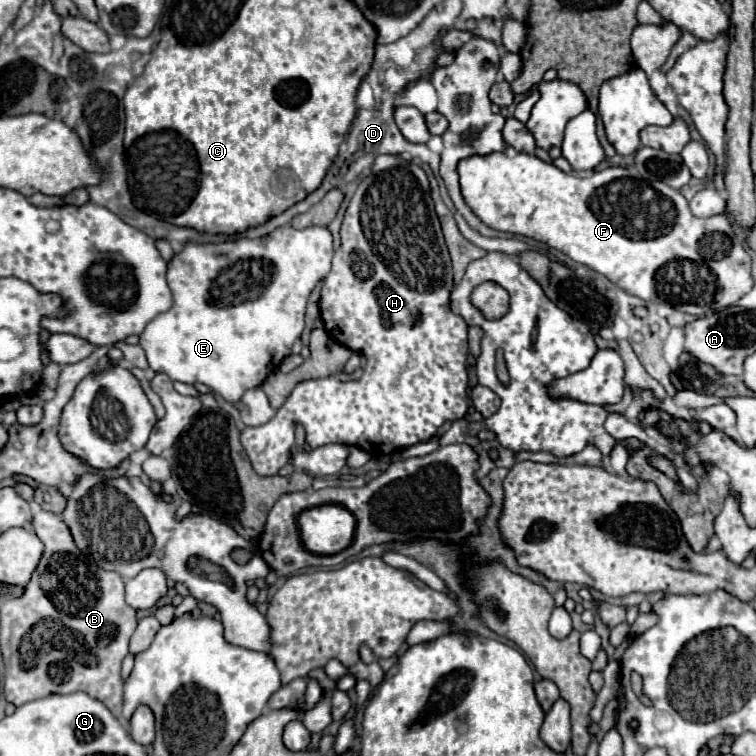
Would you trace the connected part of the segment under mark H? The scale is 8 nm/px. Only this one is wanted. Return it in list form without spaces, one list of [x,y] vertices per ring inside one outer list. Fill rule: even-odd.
[[[397,154],[379,156],[371,174],[361,180],[349,202],[341,226],[341,246],[333,256],[331,272],[323,280],[319,300],[327,334],[349,350],[363,354],[367,358],[365,372],[359,380],[347,382],[341,382],[335,376],[299,382],[287,402],[269,422],[243,428],[241,444],[255,472],[259,476],[277,476],[279,470],[289,462],[295,424],[305,428],[309,446],[339,442],[357,446],[371,456],[383,456],[429,440],[445,420],[461,420],[469,408],[465,400],[465,360],[469,350],[465,320],[455,316],[449,308],[451,288],[451,258],[441,234],[439,218],[435,214],[431,186],[425,170]]]

